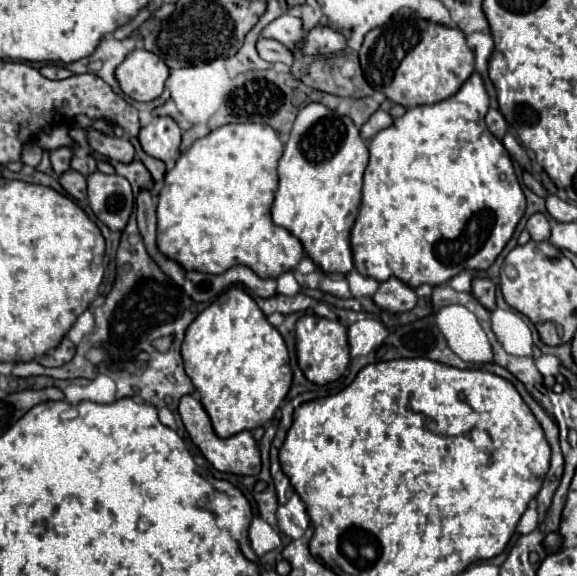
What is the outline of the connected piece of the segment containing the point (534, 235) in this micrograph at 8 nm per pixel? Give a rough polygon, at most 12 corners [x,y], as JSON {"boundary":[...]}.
{"boundary":[[545,215],[529,217],[527,231],[533,241],[547,241],[551,225]]}

